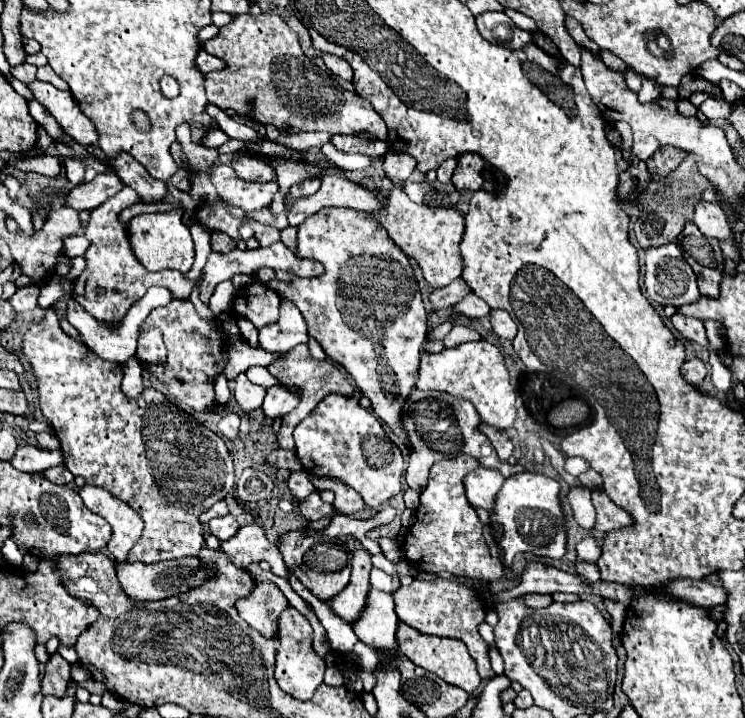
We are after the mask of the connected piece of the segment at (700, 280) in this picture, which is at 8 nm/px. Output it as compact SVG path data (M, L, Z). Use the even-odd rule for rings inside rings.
M691 256L691 268L697 274L697 284L699 284L701 294L717 298L719 296L719 282L721 282L721 262L719 262L719 266L703 266Z

